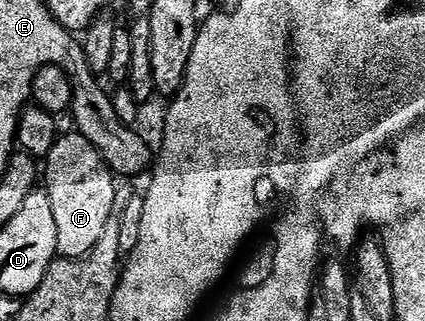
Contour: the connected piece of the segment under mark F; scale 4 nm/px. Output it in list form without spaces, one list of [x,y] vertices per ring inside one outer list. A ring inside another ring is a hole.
[[[83,132],[58,136],[43,157],[43,192],[51,199],[55,214],[57,252],[61,257],[85,257],[103,239],[119,185],[109,164]]]

